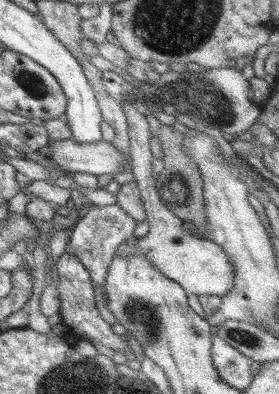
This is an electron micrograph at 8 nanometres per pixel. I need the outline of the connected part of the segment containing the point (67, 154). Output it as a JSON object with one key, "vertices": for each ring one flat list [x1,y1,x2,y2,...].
{"vertices":[[71,139,53,141,48,144,51,160,61,170,87,175,109,175,125,171,129,160,117,152,111,143,101,140,97,143,75,143]]}

